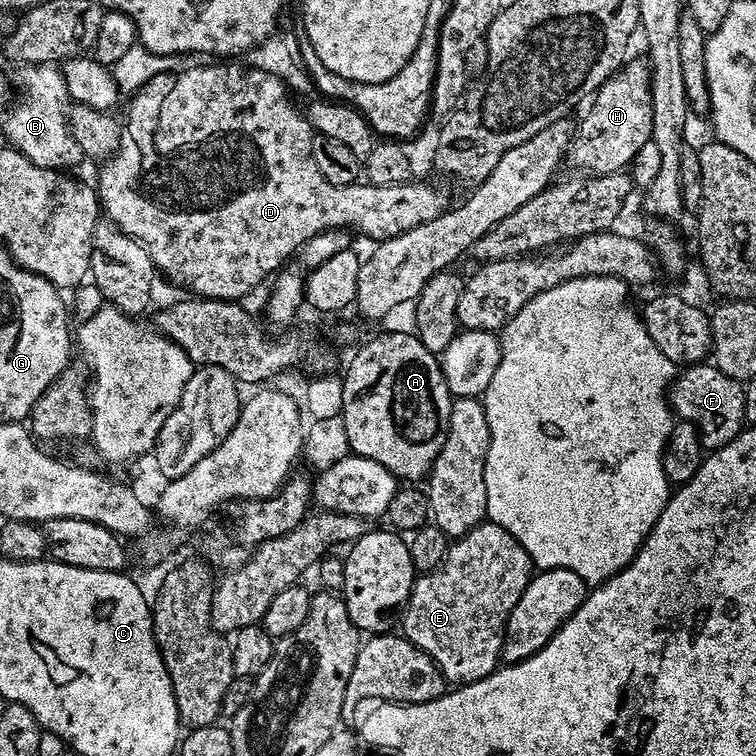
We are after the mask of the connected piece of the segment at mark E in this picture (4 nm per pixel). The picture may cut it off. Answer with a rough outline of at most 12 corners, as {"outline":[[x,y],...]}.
{"outline":[[491,522],[417,575],[402,635],[449,685],[501,663],[533,575]]}

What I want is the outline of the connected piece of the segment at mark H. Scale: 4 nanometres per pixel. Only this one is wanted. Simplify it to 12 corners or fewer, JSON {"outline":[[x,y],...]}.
{"outline":[[629,59],[575,125],[567,166],[623,172],[652,138],[652,77]]}

